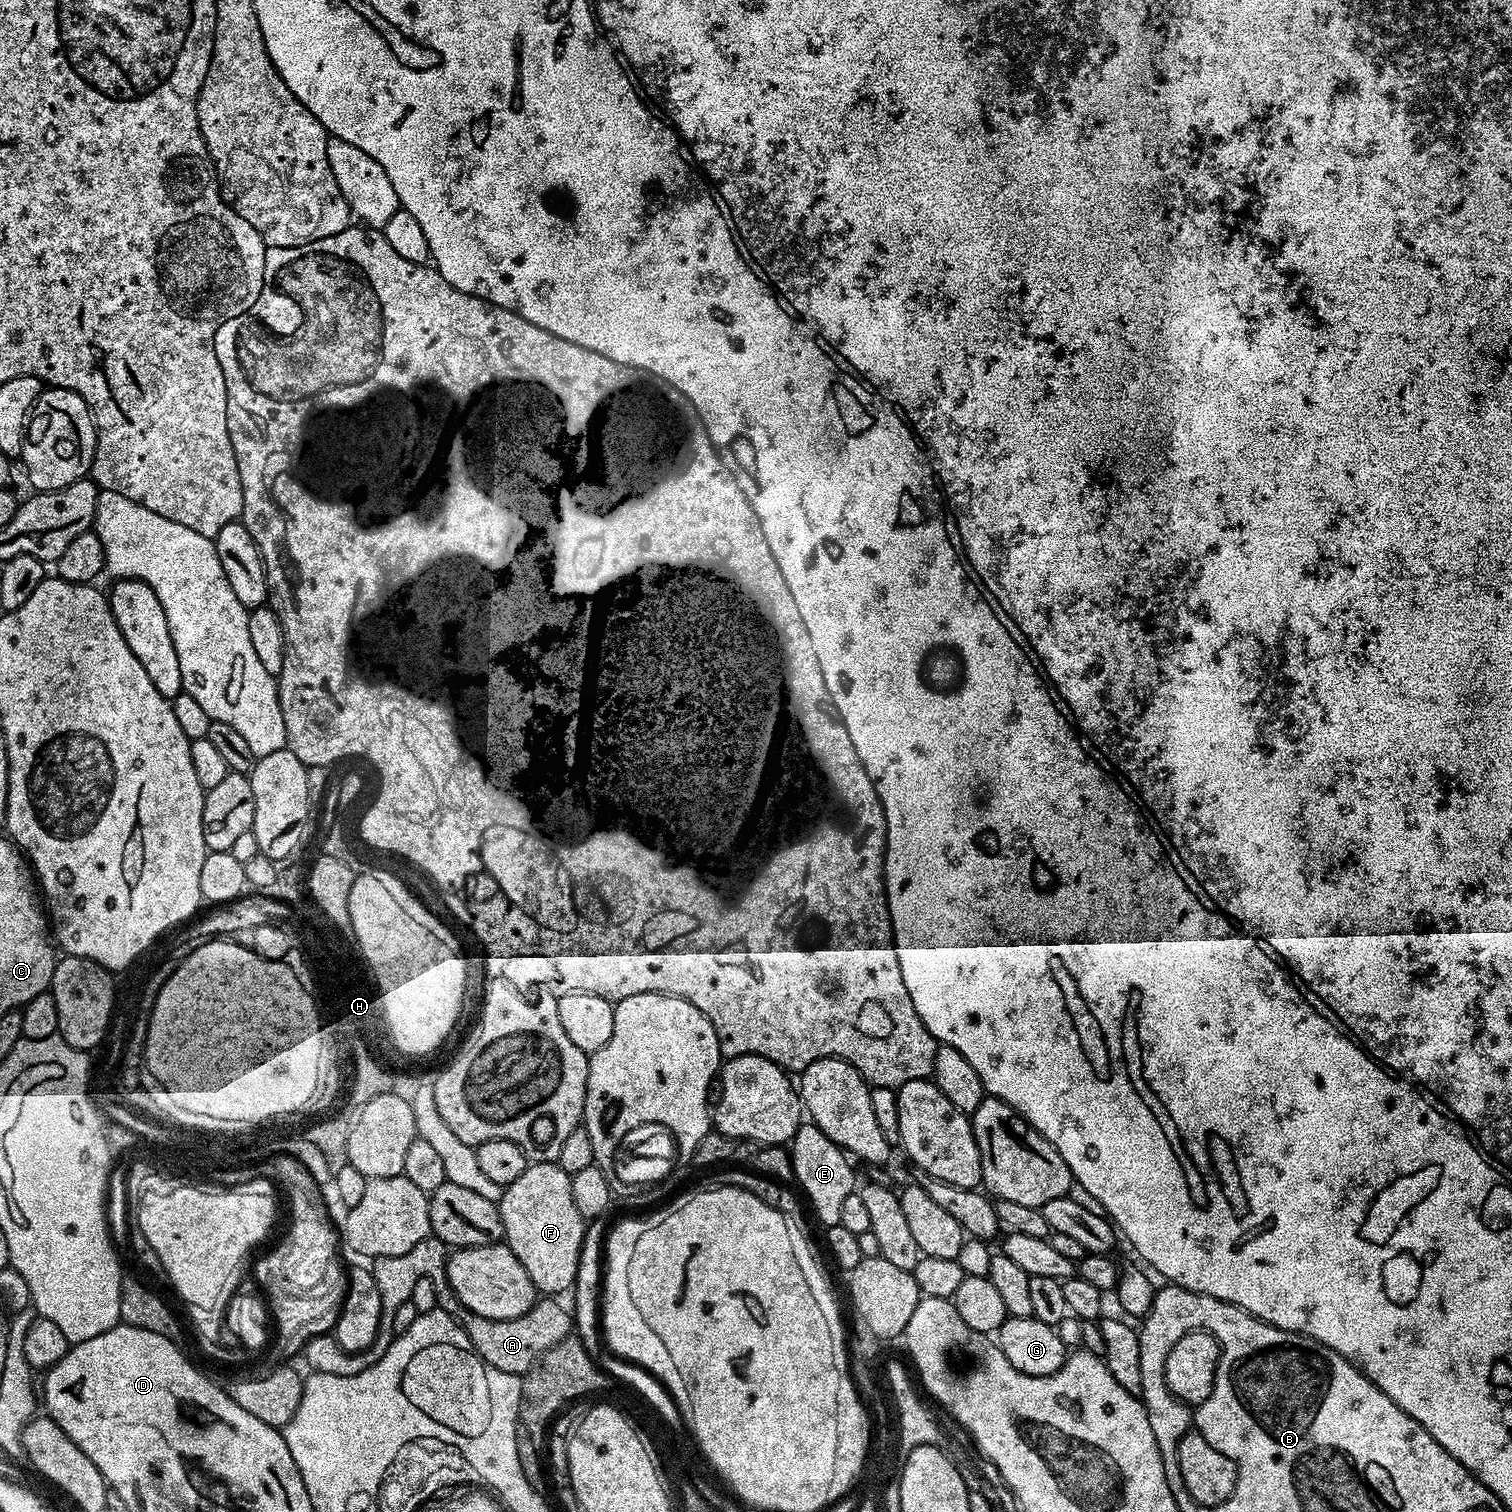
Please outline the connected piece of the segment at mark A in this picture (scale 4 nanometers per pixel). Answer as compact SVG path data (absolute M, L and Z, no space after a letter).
M429 1238L418 1242L414 1250L406 1250L406 1254L397 1256L377 1256L371 1261L370 1271L374 1282L378 1282L378 1294L382 1294L382 1318L381 1329L391 1329L394 1322L394 1314L402 1302L413 1299L412 1291L419 1280L429 1276L436 1283L440 1291L439 1307L456 1317L462 1325L464 1333L470 1338L473 1349L490 1366L494 1366L503 1372L509 1372L518 1377L523 1377L536 1367L544 1353L557 1347L574 1332L574 1316L566 1307L563 1308L556 1298L540 1298L534 1307L526 1314L509 1320L495 1320L494 1318L482 1318L478 1314L468 1311L462 1306L462 1302L456 1296L446 1271L446 1246L441 1240Z

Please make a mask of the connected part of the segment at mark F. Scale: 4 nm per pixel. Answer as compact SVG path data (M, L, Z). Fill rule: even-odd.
M532 1162L501 1192L504 1193L498 1196L498 1207L504 1227L503 1243L526 1266L526 1274L530 1274L537 1293L567 1293L575 1282L586 1227L574 1204L571 1175L556 1162Z

